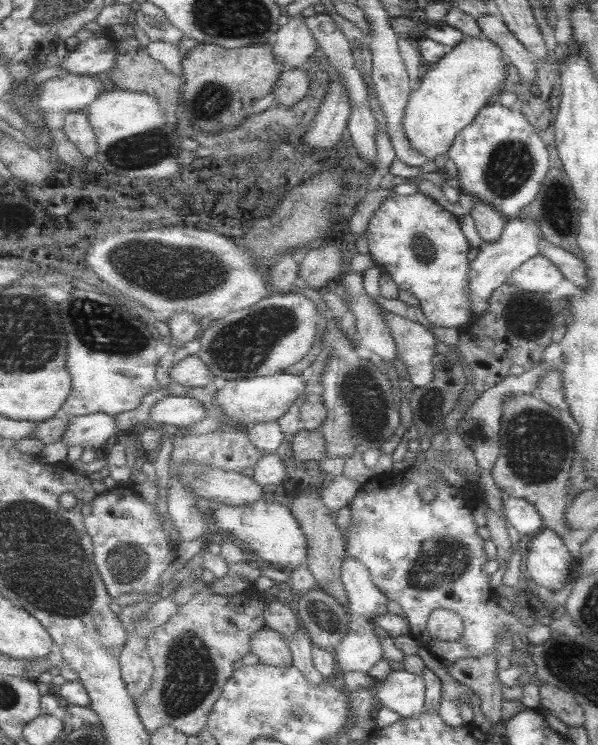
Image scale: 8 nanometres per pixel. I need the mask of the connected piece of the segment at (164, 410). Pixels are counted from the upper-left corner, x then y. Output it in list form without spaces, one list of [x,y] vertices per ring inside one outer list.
[[[167,396],[159,400],[149,416],[149,424],[163,424],[163,426],[179,426],[179,428],[189,428],[191,424],[203,422],[207,416],[207,410],[201,402],[195,398],[183,396]]]

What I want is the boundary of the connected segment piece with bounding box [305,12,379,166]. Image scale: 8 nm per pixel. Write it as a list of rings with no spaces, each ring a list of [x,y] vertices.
[[[317,12],[317,16],[311,16],[309,20],[305,20],[307,28],[313,32],[313,36],[317,38],[319,42],[319,48],[323,50],[325,58],[329,60],[333,72],[337,72],[341,76],[341,82],[345,84],[349,96],[351,96],[351,116],[349,116],[349,136],[351,140],[355,142],[355,148],[359,150],[361,158],[365,164],[369,166],[375,166],[375,156],[377,156],[377,136],[379,136],[379,122],[377,122],[377,116],[375,116],[375,110],[371,106],[371,92],[369,92],[369,84],[361,72],[361,68],[357,68],[357,60],[355,60],[355,48],[353,48],[353,42],[347,38],[347,34],[341,32],[341,28],[337,26],[337,22],[329,16],[329,14],[321,14]]]

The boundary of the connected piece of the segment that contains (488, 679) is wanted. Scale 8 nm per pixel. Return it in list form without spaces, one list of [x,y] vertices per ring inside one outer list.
[[[487,654],[481,658],[465,658],[455,662],[445,674],[445,678],[465,684],[481,698],[481,710],[491,724],[497,724],[501,720],[501,710],[505,702],[497,660],[499,656],[495,654]]]

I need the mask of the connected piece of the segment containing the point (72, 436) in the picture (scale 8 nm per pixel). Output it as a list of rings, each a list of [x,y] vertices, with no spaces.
[[[89,414],[71,418],[71,424],[63,436],[63,444],[67,448],[81,446],[83,450],[105,448],[107,440],[119,436],[119,422],[115,422],[109,414]]]

